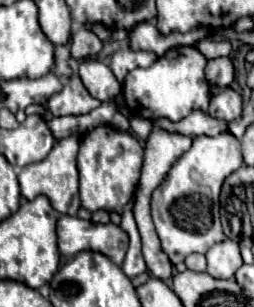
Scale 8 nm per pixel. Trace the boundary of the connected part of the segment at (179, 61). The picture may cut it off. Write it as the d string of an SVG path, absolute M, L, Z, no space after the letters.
M176 47L158 57L150 67L132 69L122 85L122 95L130 113L150 121L160 117L180 121L194 109L206 111L210 101L210 83L206 81L204 67L206 57L196 47Z

